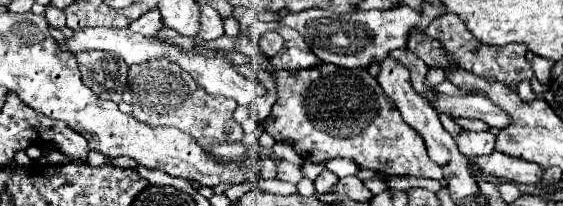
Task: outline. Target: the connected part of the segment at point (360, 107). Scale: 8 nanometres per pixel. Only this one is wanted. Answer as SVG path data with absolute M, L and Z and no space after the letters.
M316 65L312 69L298 71L274 71L278 99L274 103L272 115L274 121L266 119L262 125L266 133L270 133L276 141L292 141L296 153L304 161L324 163L336 157L348 157L358 163L362 169L372 169L380 175L416 175L428 179L440 179L440 167L432 163L426 153L424 139L404 123L400 111L394 107L392 99L388 99L378 85L378 81L366 69L344 69L336 65Z

